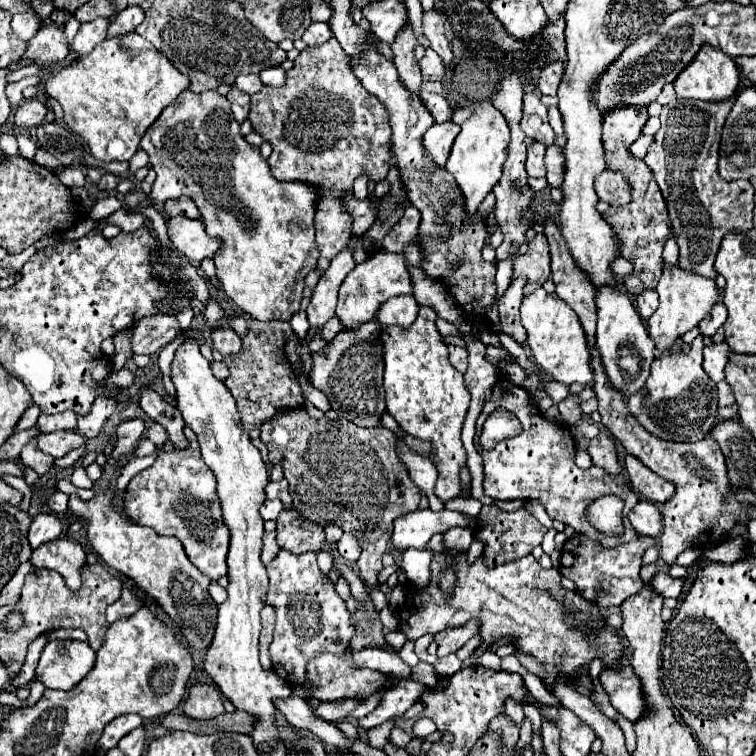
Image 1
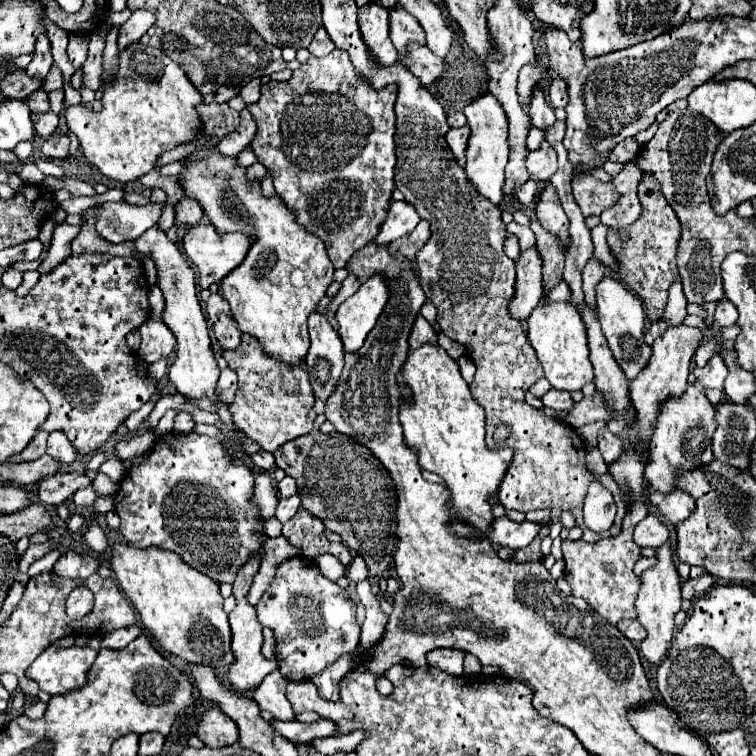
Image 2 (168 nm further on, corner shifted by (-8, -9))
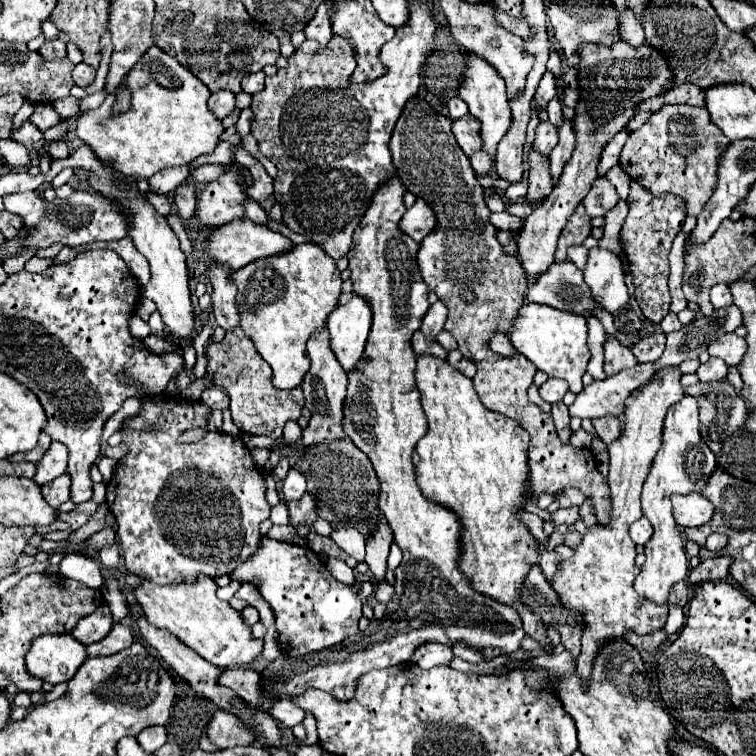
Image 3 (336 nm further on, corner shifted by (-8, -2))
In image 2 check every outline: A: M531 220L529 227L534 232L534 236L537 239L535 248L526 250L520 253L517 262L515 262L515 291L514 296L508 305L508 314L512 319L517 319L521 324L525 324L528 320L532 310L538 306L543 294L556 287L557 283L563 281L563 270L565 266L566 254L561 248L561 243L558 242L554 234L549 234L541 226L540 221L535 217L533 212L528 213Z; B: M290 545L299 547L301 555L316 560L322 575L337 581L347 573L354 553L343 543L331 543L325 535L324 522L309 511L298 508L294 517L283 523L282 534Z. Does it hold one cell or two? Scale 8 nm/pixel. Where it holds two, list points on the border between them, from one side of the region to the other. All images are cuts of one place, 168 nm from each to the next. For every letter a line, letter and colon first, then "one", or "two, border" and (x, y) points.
A: two, border (536, 247), (536, 253), (541, 263), (541, 283), (544, 292)
B: two, border (315, 559), (321, 554), (329, 553), (333, 554), (346, 566)

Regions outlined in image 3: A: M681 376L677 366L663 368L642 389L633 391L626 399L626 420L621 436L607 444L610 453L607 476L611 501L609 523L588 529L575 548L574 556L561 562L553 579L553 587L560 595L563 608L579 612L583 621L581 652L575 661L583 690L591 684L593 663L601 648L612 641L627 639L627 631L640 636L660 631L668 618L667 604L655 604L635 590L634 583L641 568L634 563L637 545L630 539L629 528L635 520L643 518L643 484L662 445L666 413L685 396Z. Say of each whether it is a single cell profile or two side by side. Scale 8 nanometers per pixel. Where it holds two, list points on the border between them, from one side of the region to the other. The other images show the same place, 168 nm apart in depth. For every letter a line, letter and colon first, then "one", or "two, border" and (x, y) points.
A: one

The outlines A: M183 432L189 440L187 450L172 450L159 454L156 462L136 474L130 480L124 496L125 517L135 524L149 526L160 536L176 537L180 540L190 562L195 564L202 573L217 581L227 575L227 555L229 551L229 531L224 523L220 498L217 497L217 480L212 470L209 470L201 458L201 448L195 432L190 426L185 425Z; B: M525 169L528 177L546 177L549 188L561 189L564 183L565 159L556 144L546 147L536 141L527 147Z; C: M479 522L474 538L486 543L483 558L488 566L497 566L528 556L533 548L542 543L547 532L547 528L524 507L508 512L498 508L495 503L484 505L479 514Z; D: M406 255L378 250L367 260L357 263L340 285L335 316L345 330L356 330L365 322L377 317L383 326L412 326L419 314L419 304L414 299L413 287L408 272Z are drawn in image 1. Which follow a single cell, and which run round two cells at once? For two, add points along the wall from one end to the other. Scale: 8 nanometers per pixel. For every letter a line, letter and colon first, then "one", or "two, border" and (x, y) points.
A: one
B: two, border (547, 147), (544, 153), (546, 176)
C: one
D: two, border (412, 295), (402, 294), (390, 297), (377, 310), (376, 316)

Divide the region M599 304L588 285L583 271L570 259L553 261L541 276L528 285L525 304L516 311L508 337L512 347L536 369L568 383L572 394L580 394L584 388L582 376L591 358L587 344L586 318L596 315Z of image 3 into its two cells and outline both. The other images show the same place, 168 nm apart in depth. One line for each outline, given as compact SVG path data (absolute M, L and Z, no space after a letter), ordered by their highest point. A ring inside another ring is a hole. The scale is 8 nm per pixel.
M570 259L564 261L553 261L541 276L537 276L528 285L525 301L533 304L544 304L544 306L556 308L564 313L583 316L596 315L599 304L588 285L585 284L583 271L573 264Z
M525 301L513 317L508 337L512 347L536 369L568 383L572 394L580 394L584 388L582 376L591 358L587 344L587 320L583 316L561 312L556 308Z

